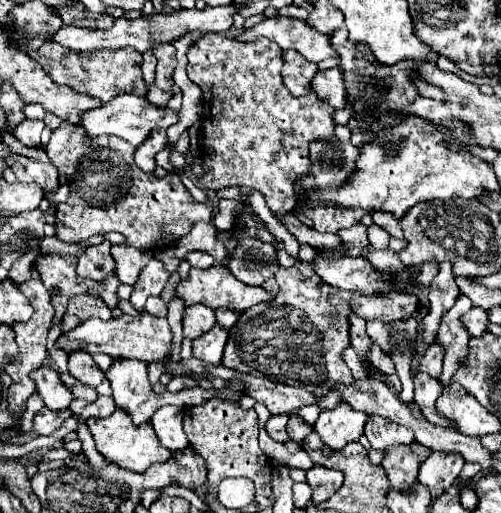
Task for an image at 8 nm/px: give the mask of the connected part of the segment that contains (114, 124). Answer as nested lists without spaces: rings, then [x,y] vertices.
[[[118,94],[114,100],[104,104],[104,108],[92,110],[84,114],[84,128],[88,130],[90,136],[100,136],[100,134],[114,134],[130,142],[132,146],[140,146],[152,128],[168,128],[178,122],[178,110],[172,110],[168,106],[156,106],[150,104],[144,96],[134,96],[134,94]]]

